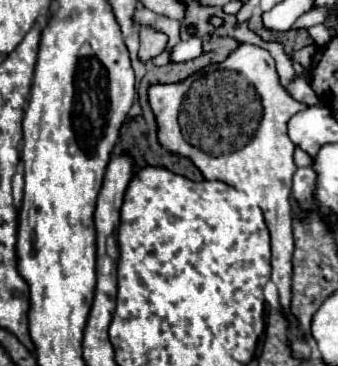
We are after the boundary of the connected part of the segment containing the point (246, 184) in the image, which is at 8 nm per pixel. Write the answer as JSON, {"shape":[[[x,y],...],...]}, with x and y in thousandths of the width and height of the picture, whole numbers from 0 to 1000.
{"shape":[[[707,123],[660,172],[618,178],[583,194],[583,205],[506,232],[453,232],[441,238],[441,287],[464,314],[470,336],[470,380],[482,402],[524,423],[547,423],[583,445],[607,489],[660,495],[731,533],[754,533],[754,555],[772,566],[784,609],[802,637],[802,768],[825,790],[825,839],[855,877],[861,899],[879,899],[879,872],[861,855],[861,702],[867,702],[867,626],[861,626],[861,555],[855,555],[855,511],[861,484],[879,467],[867,440],[873,396],[849,369],[849,331],[867,309],[908,298],[902,281],[873,276],[825,227],[814,167],[796,139],[749,123]]]}

